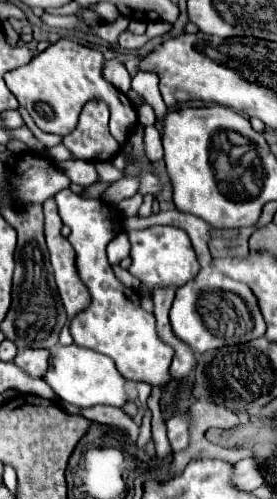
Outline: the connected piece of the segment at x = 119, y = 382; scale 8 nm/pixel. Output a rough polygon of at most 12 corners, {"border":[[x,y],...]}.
{"border":[[57,345],[45,379],[65,403],[123,407],[113,359]]}

